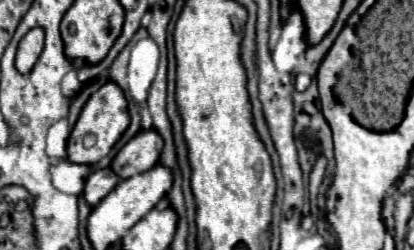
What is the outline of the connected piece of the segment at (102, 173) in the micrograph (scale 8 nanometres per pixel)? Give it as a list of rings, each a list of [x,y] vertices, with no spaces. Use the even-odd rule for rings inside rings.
[[[100,168],[96,172],[92,172],[86,178],[86,186],[84,186],[84,200],[88,202],[88,206],[96,206],[120,180],[116,180],[116,176],[112,176],[110,168]]]

